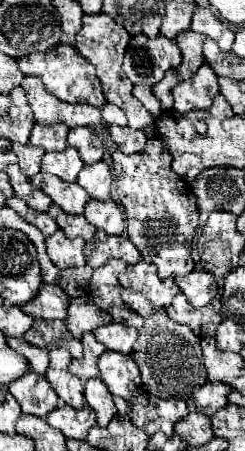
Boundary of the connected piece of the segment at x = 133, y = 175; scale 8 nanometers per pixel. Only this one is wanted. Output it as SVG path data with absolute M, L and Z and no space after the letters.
M150 139L144 153L124 155L116 151L112 155L112 169L116 191L126 213L126 233L130 241L142 251L146 263L156 265L158 275L176 277L188 275L194 269L192 263L192 239L198 229L198 207L188 183L182 183L170 169L170 155L162 151L160 139Z

